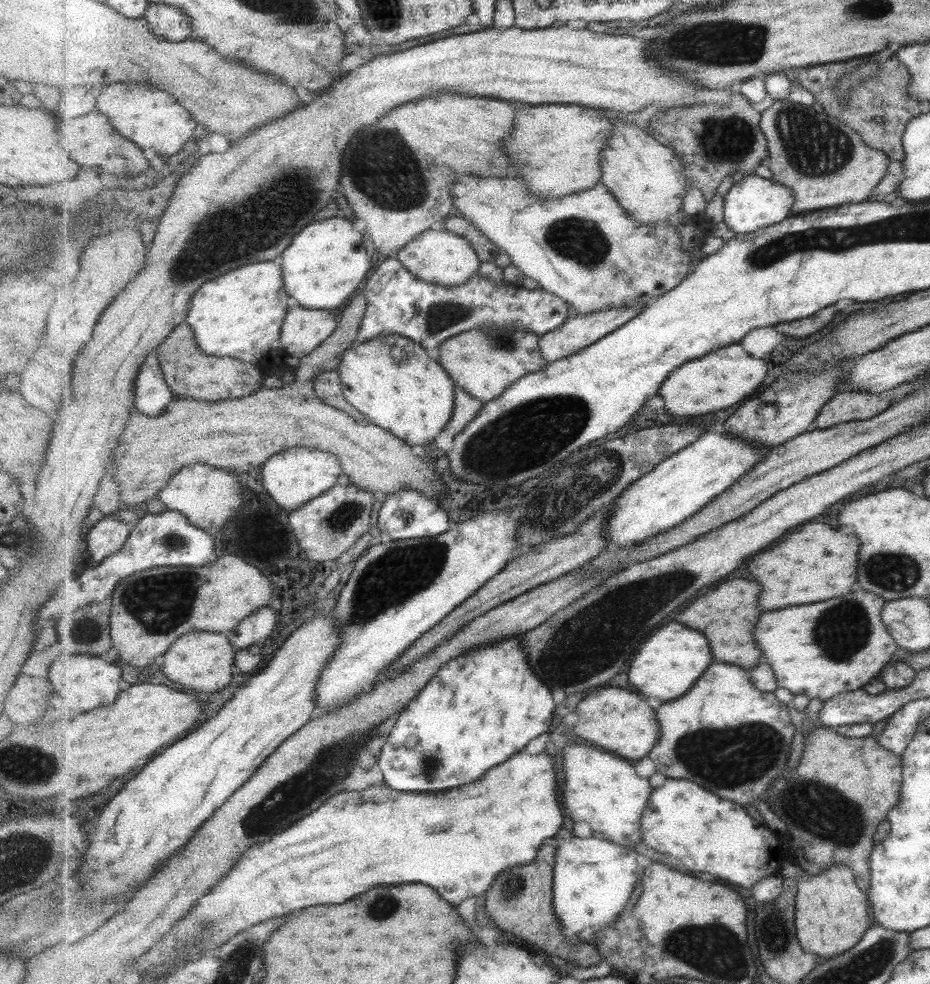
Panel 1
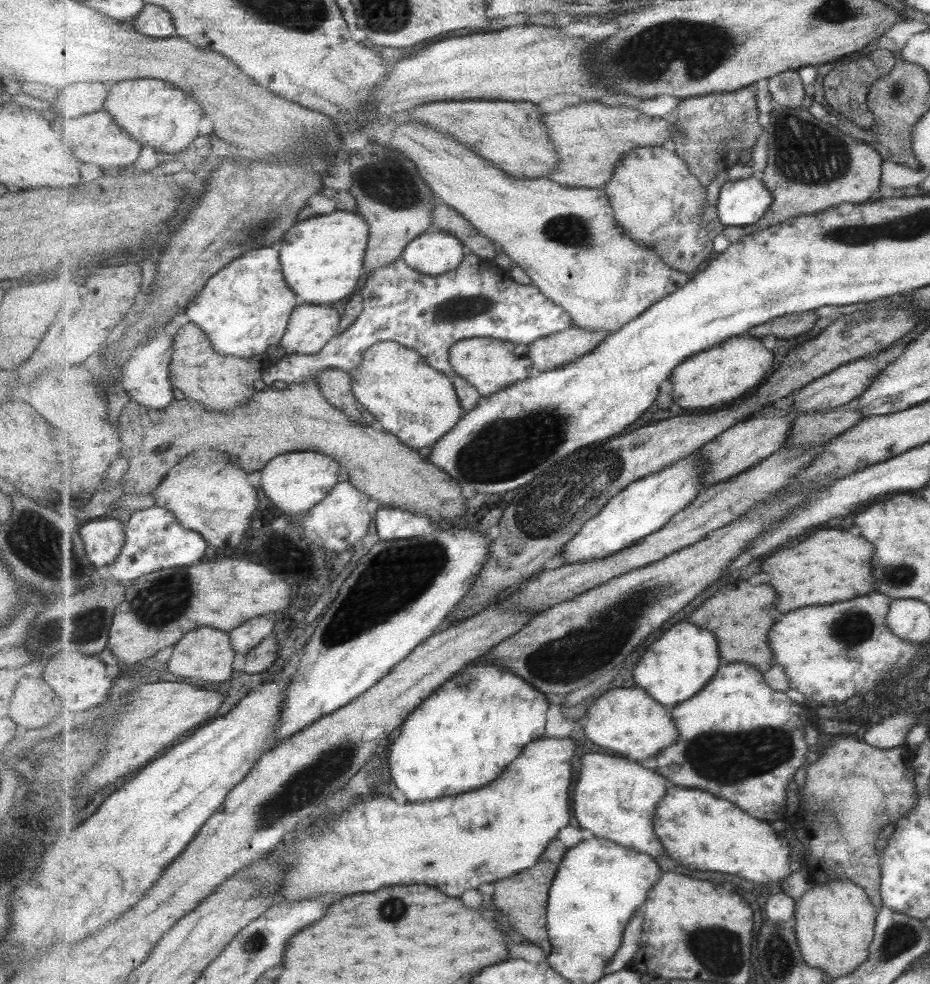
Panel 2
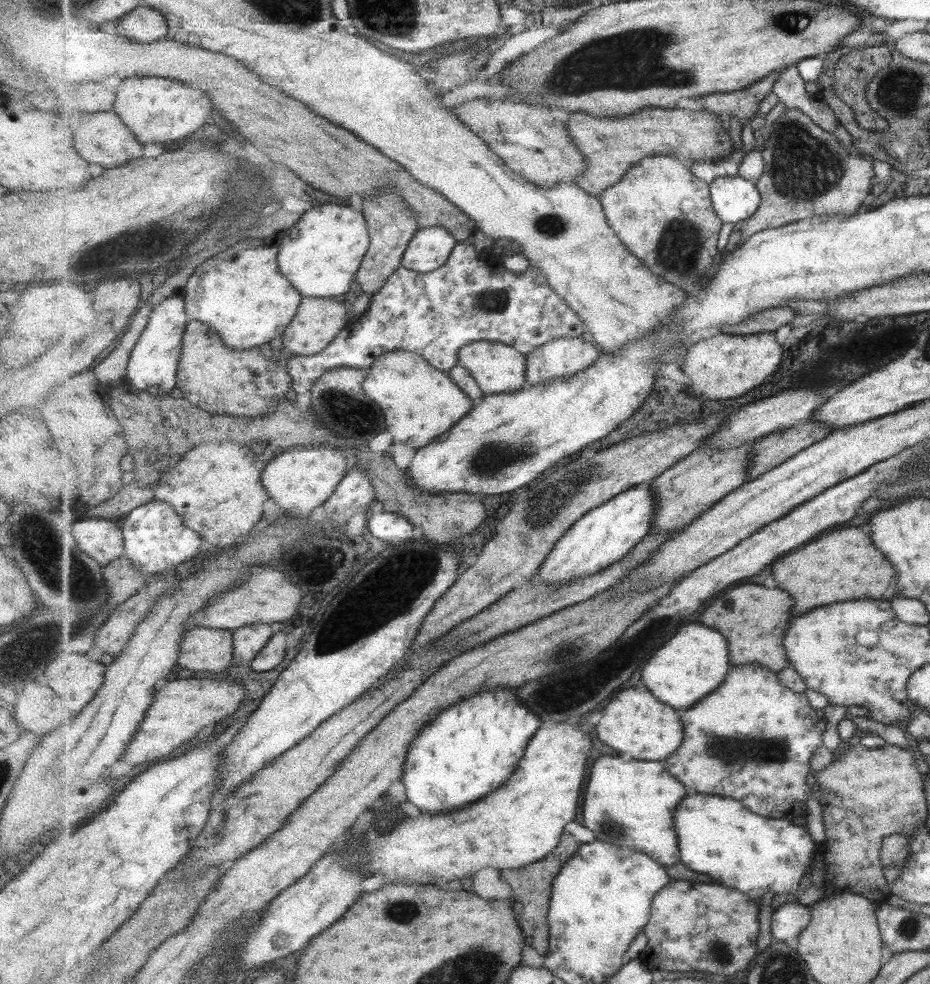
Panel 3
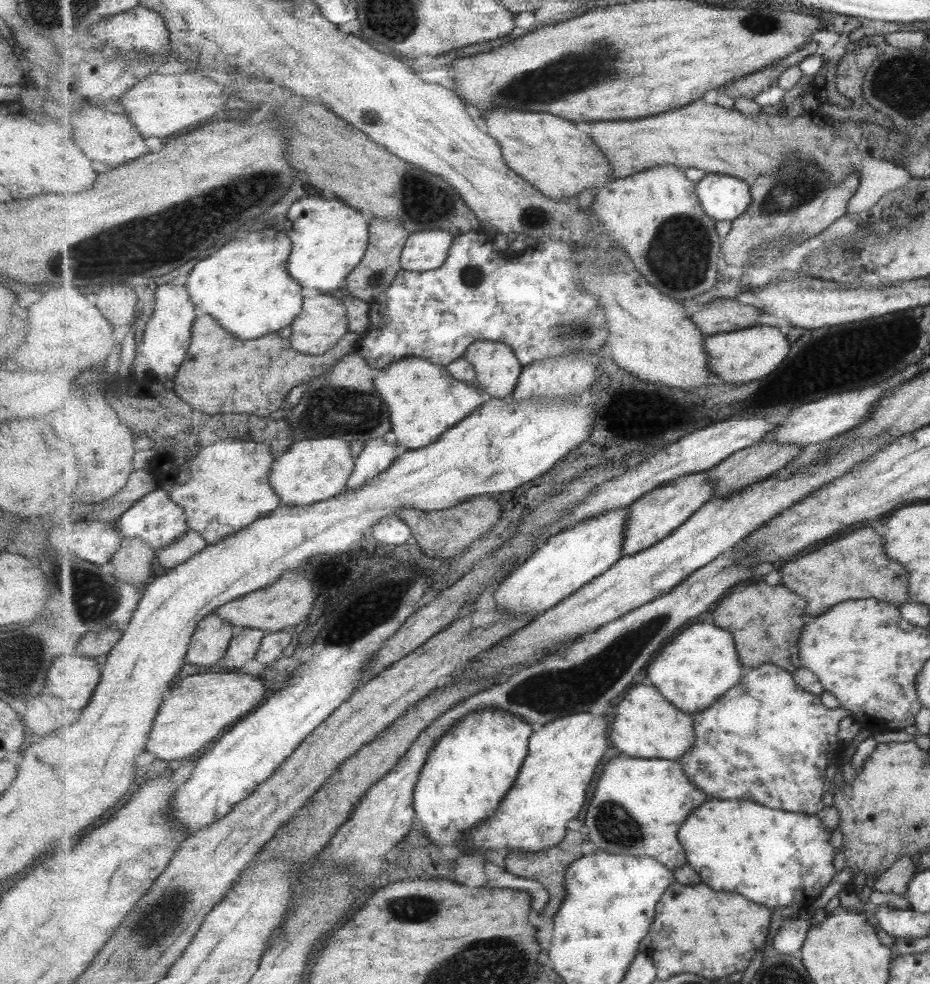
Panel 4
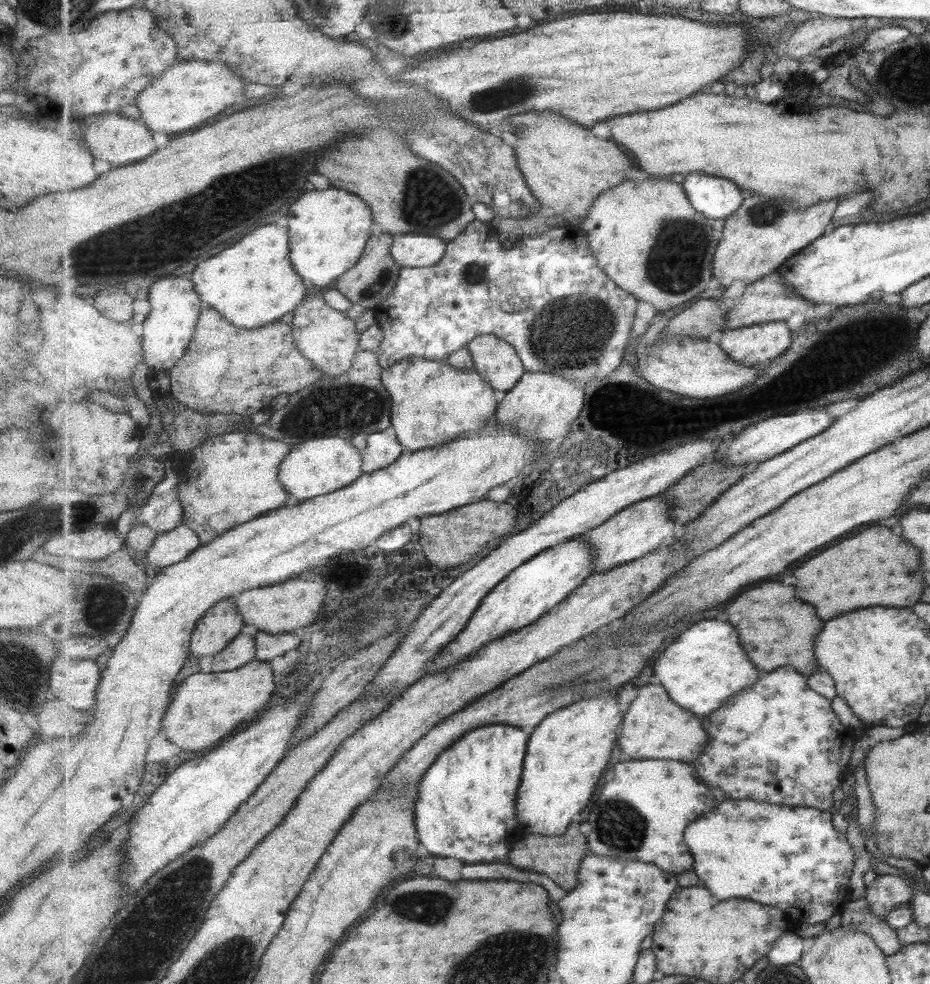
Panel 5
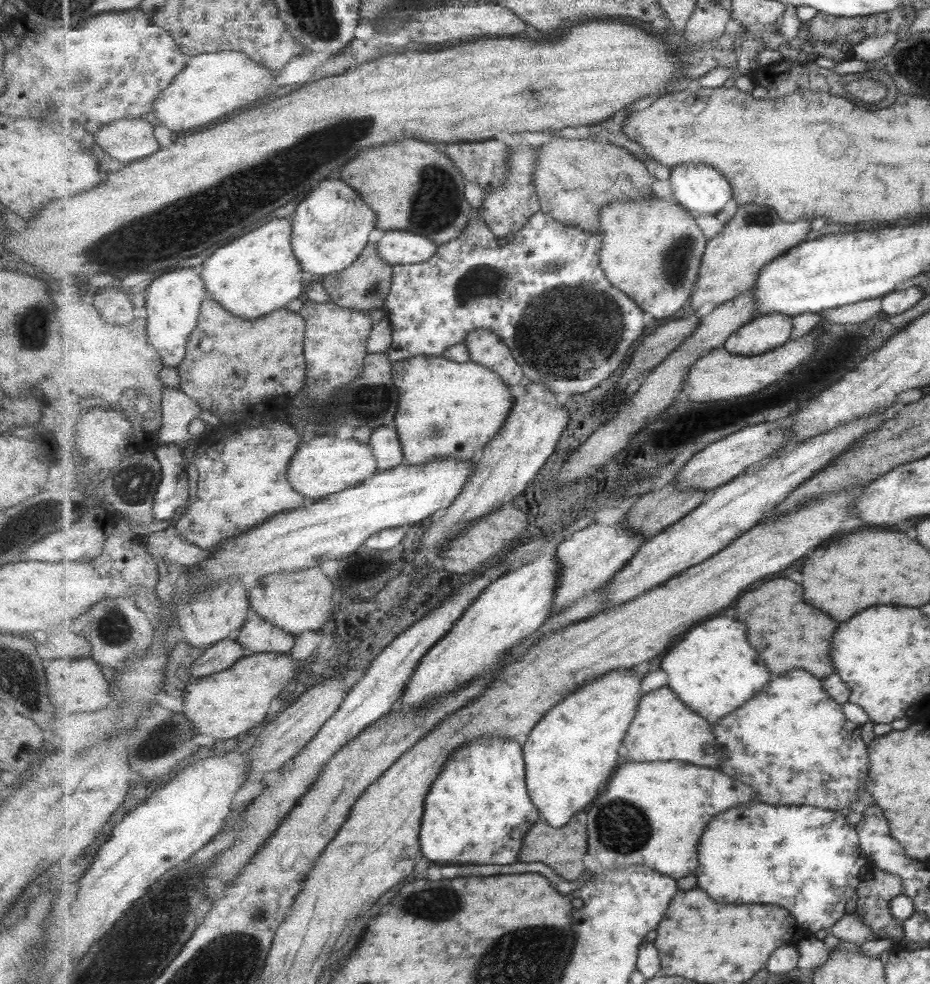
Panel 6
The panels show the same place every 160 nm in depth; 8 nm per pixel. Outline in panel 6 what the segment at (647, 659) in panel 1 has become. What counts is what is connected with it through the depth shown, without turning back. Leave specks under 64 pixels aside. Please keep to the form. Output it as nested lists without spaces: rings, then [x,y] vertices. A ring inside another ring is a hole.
[[[725,616],[691,629],[685,640],[662,659],[661,668],[671,680],[667,686],[677,690],[685,704],[709,718],[711,724],[741,708],[753,698],[753,690],[757,696],[773,678],[761,654],[749,644],[747,626]]]

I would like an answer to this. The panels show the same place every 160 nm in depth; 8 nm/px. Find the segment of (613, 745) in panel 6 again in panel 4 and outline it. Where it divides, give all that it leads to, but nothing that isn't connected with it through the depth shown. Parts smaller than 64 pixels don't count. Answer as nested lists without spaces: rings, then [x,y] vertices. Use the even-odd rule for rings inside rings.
[[[573,713],[565,718],[558,718],[544,725],[540,731],[532,734],[525,759],[524,768],[516,785],[504,798],[500,810],[495,816],[488,818],[481,826],[466,834],[464,841],[472,848],[472,854],[481,854],[496,848],[505,848],[507,852],[537,852],[557,846],[568,831],[569,820],[577,818],[587,802],[589,786],[597,774],[599,764],[609,748],[609,720],[605,716],[595,716],[590,713]]]

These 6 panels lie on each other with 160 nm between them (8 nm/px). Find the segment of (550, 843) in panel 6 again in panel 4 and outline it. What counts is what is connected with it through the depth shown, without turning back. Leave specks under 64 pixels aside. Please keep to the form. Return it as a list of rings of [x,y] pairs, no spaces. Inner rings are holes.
[[[569,830],[567,831],[566,837],[553,848],[537,851],[537,852],[521,852],[521,851],[511,851],[507,854],[507,870],[511,874],[517,874],[517,876],[523,876],[523,878],[531,878],[533,880],[538,880],[545,885],[545,888],[550,892],[550,901],[548,907],[545,908],[545,916],[553,918],[561,908],[564,903],[567,894],[568,878],[568,868],[580,858],[583,858],[583,846],[585,838],[583,834],[579,831]]]

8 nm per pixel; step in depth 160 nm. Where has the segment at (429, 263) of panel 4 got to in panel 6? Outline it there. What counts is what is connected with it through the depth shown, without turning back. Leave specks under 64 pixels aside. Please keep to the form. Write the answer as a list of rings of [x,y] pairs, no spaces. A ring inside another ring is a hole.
[[[386,231],[378,242],[381,260],[391,265],[412,265],[427,262],[437,252],[433,239],[411,231]]]

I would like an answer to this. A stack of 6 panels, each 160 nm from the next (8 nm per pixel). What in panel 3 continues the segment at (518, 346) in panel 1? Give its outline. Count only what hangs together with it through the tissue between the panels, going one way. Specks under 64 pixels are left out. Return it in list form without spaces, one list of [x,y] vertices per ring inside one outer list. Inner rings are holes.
[[[479,341],[469,343],[460,352],[460,364],[471,371],[479,386],[486,395],[513,394],[528,386],[526,380],[526,366],[528,358],[514,346],[493,341]]]

